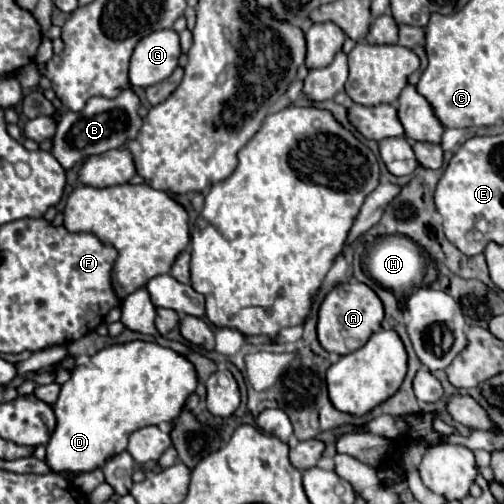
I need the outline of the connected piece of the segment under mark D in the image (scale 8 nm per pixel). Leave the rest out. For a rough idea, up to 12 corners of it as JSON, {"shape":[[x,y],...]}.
{"shape":[[112,345],[54,403],[54,473],[90,473],[196,389],[186,357]]}

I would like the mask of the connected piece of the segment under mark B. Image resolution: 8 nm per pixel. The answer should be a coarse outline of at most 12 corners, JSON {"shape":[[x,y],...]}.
{"shape":[[132,87],[60,117],[50,153],[70,171],[142,127]]}

